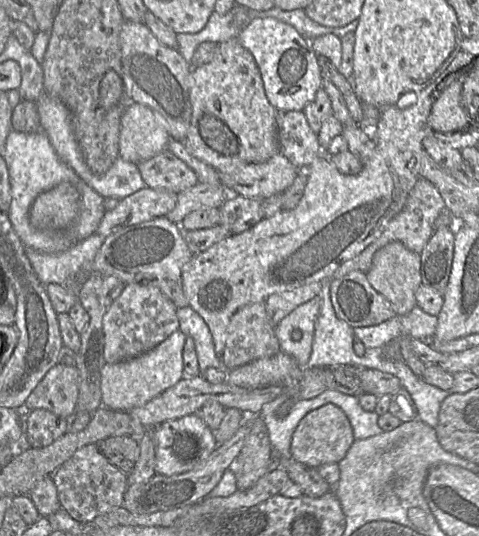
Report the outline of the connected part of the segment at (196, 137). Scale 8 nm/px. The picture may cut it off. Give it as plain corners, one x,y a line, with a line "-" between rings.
231,38
218,43
212,60
200,67
192,68
190,74
190,102
192,116
183,141
187,151
214,168
217,172
233,171
238,166
263,163
279,153
276,116
277,110
267,99
260,70
253,55
239,41

